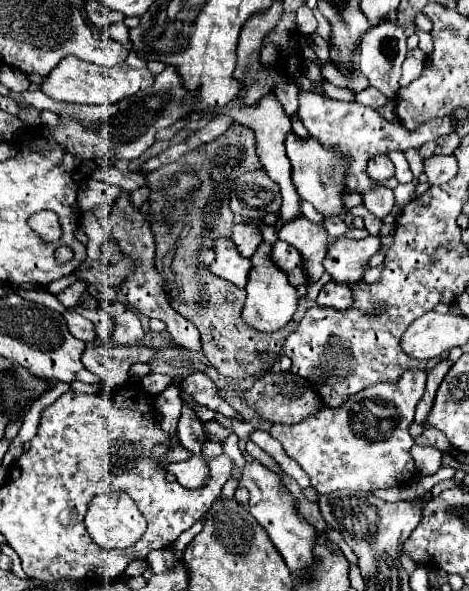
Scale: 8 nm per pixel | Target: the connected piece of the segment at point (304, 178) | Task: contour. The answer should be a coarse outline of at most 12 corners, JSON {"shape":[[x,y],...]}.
{"shape":[[286,137],[300,199],[346,213],[348,157],[314,137]]}

